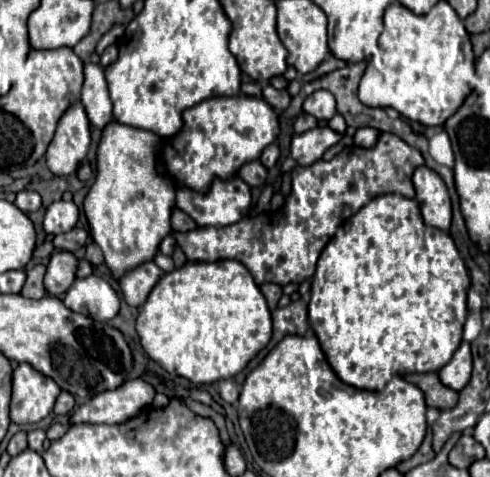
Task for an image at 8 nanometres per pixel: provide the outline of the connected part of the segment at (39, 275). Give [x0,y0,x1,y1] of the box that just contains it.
[22,264,46,298]

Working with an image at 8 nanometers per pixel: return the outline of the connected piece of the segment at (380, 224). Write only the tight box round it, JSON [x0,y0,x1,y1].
[308,194,470,390]

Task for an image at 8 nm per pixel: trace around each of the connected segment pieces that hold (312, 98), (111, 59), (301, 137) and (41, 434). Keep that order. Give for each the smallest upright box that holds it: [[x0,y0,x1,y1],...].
[[304,90,336,120],[100,44,118,68],[290,128,342,166],[28,430,46,454]]

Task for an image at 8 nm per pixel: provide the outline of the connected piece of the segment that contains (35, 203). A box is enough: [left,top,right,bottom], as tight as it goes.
[14,190,42,212]

